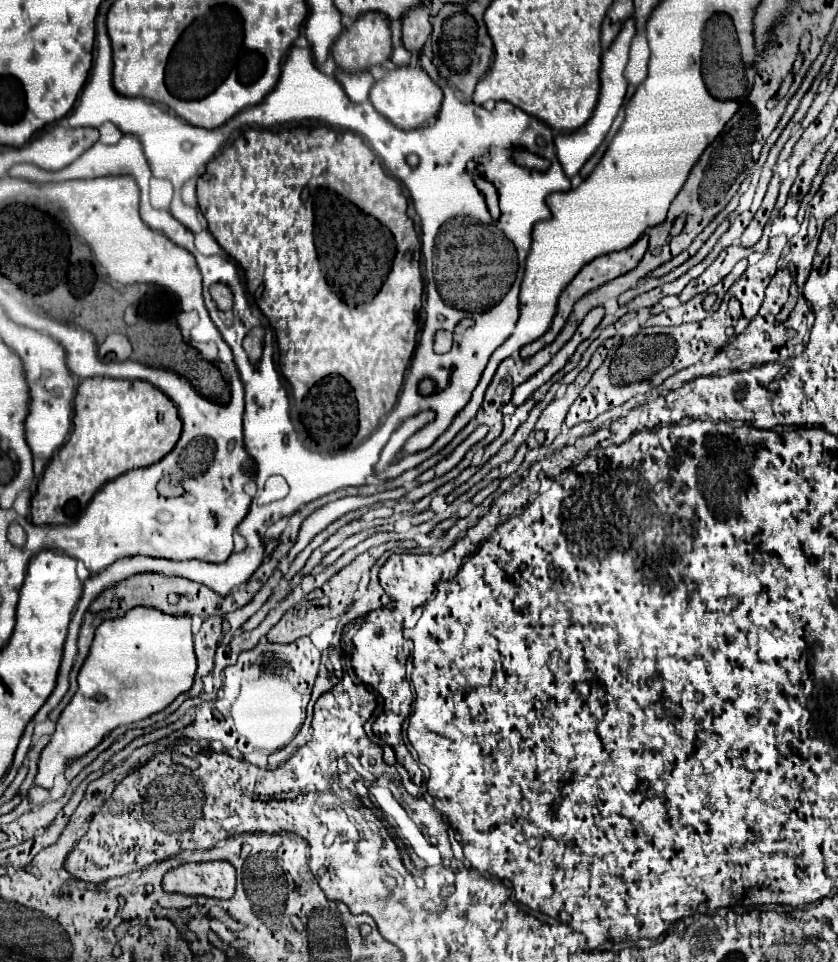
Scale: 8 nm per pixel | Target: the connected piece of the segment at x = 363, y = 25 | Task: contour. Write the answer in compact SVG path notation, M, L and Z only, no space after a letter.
M366 12L358 16L358 20L346 28L338 40L332 46L332 56L340 68L346 72L358 72L358 70L370 70L374 64L382 64L392 54L392 32L388 26L388 20L380 12Z

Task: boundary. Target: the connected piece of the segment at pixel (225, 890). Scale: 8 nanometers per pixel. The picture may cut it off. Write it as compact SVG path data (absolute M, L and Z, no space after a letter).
M226 860L182 864L178 868L168 870L162 880L162 888L166 892L210 898L230 898L234 894L234 886L234 866Z

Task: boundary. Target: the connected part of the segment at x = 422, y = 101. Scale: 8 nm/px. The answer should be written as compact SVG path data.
M390 66L390 70L386 70L382 80L376 80L372 90L370 90L370 102L374 104L374 108L386 116L392 124L396 124L398 128L418 128L422 124L426 124L428 120L432 120L442 104L442 90L440 86L428 76L426 70L422 70L420 66Z

